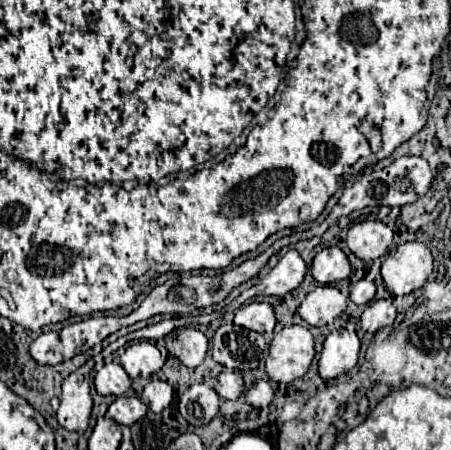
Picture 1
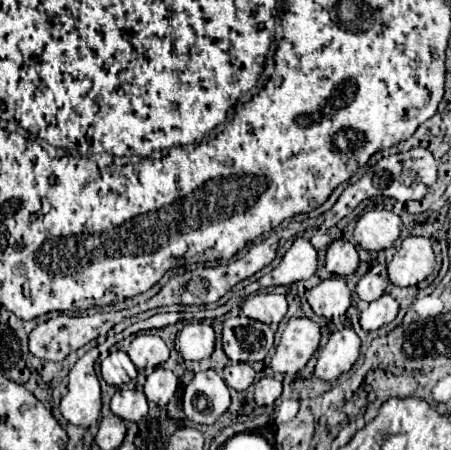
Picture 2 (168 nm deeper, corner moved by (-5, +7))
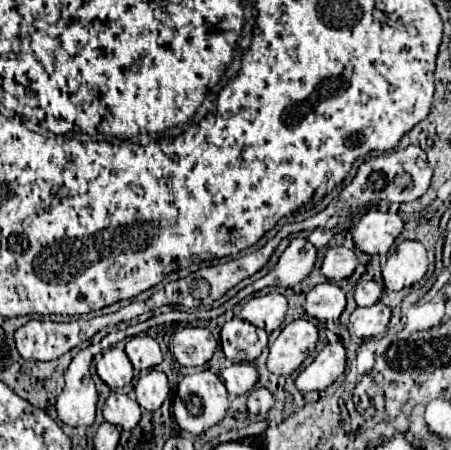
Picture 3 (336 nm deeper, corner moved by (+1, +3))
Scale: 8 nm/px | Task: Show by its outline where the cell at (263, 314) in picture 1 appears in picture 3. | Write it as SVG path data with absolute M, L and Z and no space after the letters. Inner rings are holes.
M270 292L266 296L254 296L250 298L242 310L240 310L240 318L264 328L268 334L276 328L280 328L280 324L284 322L288 310L288 300L286 296L282 296L280 292Z

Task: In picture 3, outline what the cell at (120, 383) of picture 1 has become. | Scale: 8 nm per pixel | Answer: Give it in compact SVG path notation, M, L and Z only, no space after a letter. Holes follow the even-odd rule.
M114 346L110 348L96 364L98 368L98 376L112 388L122 388L124 384L128 384L132 380L132 364L124 352L122 346Z

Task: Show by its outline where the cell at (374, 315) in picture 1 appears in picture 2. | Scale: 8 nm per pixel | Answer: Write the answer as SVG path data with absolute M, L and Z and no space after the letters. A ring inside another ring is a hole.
M382 294L378 300L370 302L366 310L360 312L362 330L378 330L390 324L398 314L398 302L390 294Z

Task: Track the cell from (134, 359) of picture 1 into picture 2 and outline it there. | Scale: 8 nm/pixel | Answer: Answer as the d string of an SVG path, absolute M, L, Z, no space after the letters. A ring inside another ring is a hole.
M140 334L136 336L130 346L128 346L128 356L134 362L138 372L152 372L154 368L158 368L162 362L168 360L168 346L164 344L164 340L156 334Z

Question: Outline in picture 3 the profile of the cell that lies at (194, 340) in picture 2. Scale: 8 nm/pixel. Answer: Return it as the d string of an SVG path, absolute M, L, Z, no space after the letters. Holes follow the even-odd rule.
M186 326L174 334L170 352L182 366L204 366L216 350L216 338L208 328Z

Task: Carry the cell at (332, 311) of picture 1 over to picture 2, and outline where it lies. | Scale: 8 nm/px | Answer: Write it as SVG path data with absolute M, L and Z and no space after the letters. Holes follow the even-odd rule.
M328 278L322 280L318 286L310 290L308 304L312 306L314 314L330 318L338 327L345 326L345 312L350 306L350 288L342 278Z

